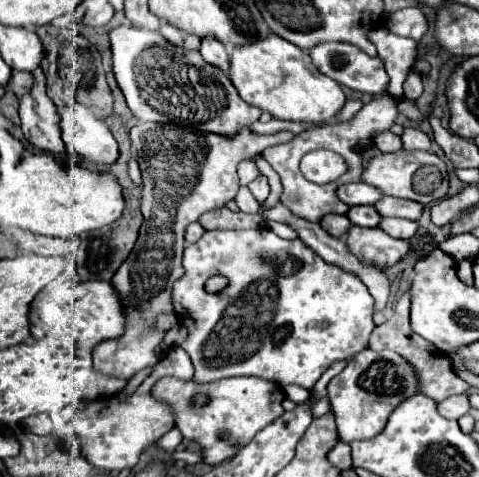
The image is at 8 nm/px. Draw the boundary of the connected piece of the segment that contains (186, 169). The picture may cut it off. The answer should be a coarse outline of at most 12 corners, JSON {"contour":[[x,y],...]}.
{"contour":[[140,122],[144,222],[112,278],[130,324],[92,352],[130,380],[158,362],[186,226],[236,196],[238,162],[294,134]]}

